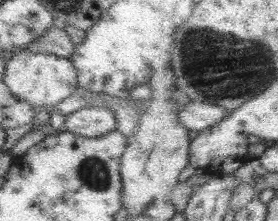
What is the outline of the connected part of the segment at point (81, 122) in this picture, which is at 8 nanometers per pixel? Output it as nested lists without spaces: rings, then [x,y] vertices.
[[[87,106],[66,115],[67,132],[88,138],[116,132],[117,122],[112,110],[98,106]]]

